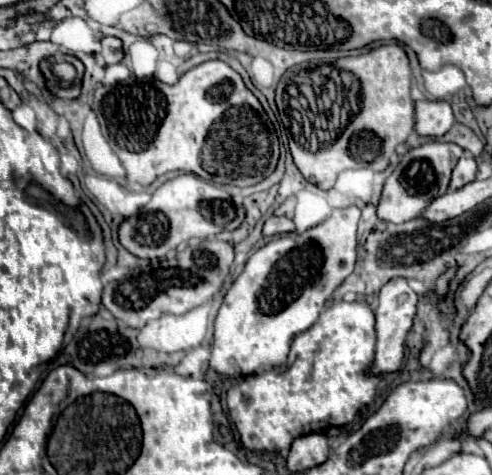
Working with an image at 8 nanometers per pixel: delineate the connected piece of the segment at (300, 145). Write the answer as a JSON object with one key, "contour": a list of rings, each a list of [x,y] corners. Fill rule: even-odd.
{"contour":[[[381,45],[365,55],[343,57],[335,63],[311,61],[291,67],[279,81],[275,95],[281,119],[289,129],[289,147],[293,161],[303,177],[321,189],[331,189],[337,175],[345,169],[367,167],[373,171],[385,171],[391,157],[397,153],[397,147],[403,145],[415,131],[411,65],[403,47]],[[343,69],[361,81],[361,111],[359,107],[353,109],[345,101]],[[317,105],[323,105],[323,111],[319,111]]]}

